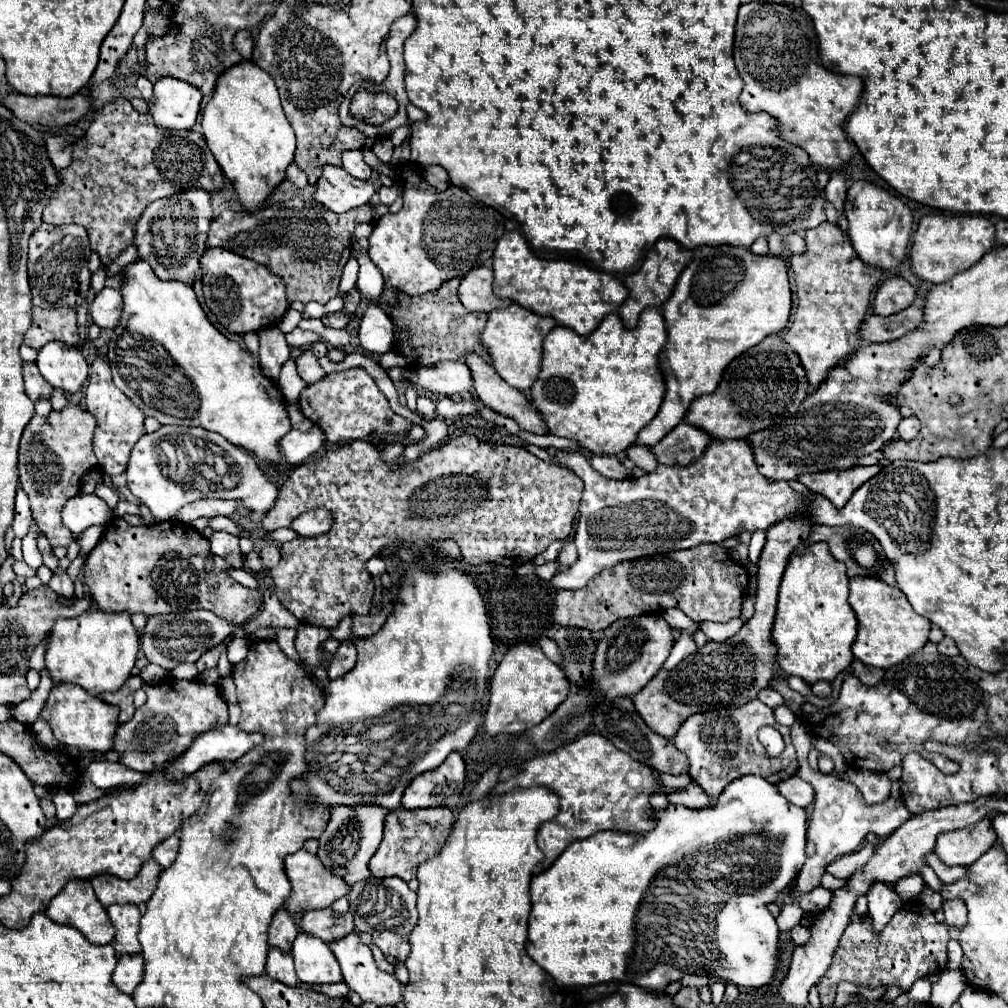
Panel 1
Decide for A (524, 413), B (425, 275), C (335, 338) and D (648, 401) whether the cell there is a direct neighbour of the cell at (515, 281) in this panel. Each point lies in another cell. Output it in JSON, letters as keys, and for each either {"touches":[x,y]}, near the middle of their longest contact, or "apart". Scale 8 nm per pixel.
{"A":"apart","B":{"touches":[495,248]},"C":"apart","D":{"touches":[591,332]}}

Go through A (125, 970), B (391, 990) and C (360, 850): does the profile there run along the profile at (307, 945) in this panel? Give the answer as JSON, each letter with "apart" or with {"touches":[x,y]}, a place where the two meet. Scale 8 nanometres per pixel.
{"A":"apart","B":{"touches":[336,959]},"C":"apart"}

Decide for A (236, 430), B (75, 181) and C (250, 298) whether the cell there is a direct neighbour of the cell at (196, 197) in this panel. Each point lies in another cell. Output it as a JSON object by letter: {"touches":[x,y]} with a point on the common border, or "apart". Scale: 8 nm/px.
{"A":{"touches":[161,278]},"B":{"touches":[164,197]},"C":{"touches":[199,264]}}

